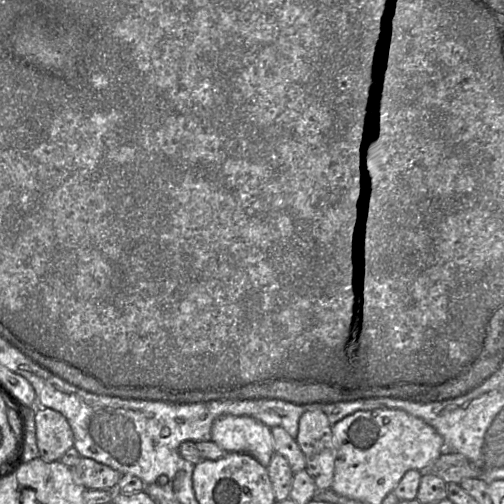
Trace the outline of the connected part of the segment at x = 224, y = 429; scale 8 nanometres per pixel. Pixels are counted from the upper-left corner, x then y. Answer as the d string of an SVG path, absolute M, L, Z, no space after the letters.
M224 416L211 429L211 442L222 450L248 454L268 467L275 453L271 428L247 416Z

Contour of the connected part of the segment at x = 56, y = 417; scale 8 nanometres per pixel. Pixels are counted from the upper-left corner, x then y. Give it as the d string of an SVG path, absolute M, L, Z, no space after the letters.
M51 408L36 409L35 427L39 458L45 462L59 461L74 445L73 431L67 419Z

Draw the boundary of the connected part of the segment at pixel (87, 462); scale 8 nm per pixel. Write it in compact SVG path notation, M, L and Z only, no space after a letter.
M85 457L71 469L76 481L85 489L117 489L122 476L111 467Z

